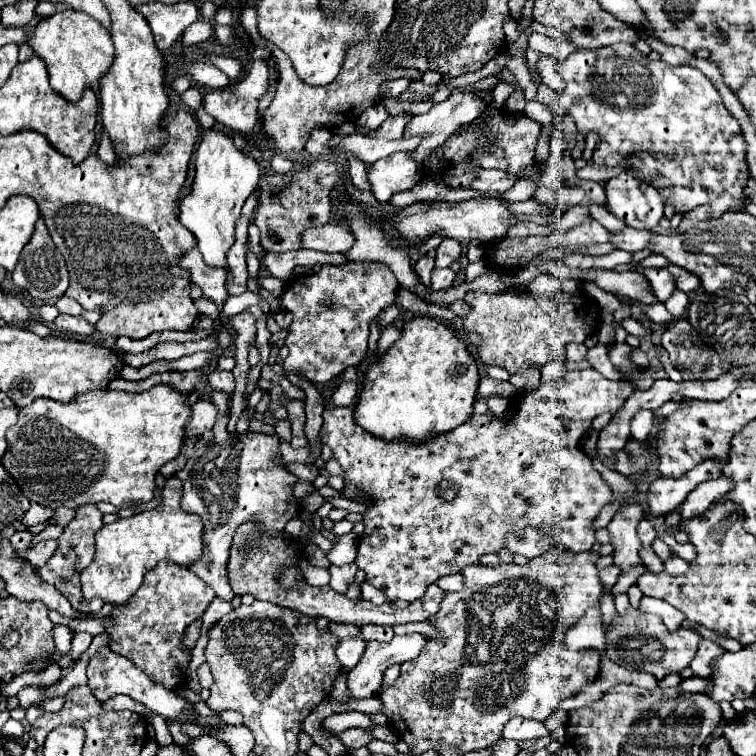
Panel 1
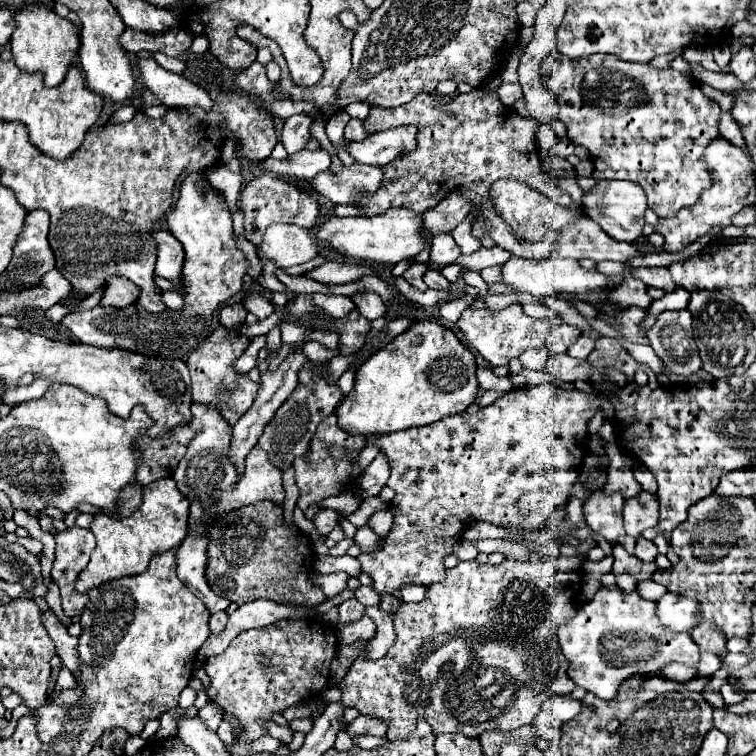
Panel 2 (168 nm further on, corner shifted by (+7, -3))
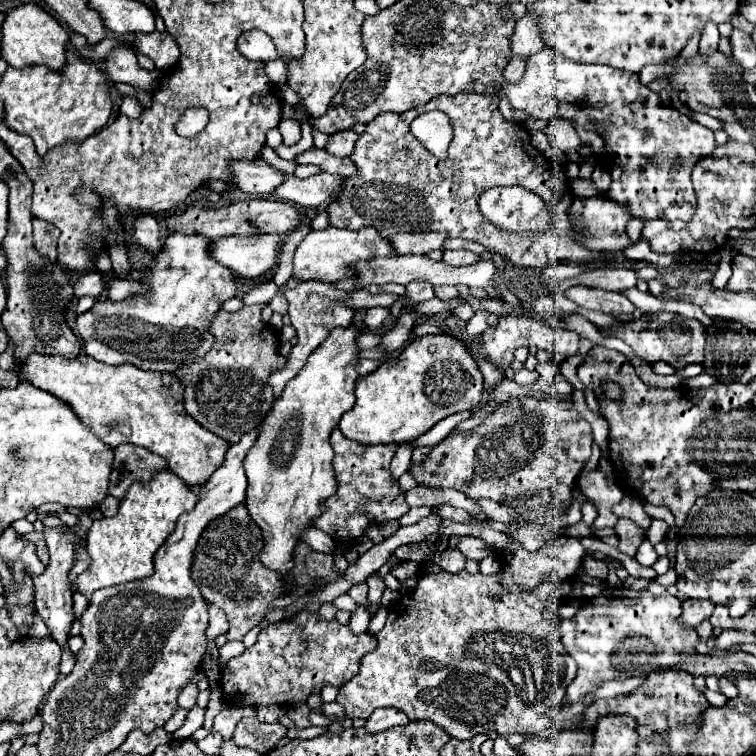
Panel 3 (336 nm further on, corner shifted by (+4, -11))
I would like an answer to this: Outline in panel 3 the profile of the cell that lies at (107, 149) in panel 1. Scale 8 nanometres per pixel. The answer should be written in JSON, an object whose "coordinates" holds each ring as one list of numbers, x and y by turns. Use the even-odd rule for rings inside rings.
{"coordinates":[[126,97,124,103,122,103,122,107,120,107,120,111,122,111,122,115,126,115,126,117,130,117,130,119,138,119,144,109,142,109,142,105,140,105,136,99]]}

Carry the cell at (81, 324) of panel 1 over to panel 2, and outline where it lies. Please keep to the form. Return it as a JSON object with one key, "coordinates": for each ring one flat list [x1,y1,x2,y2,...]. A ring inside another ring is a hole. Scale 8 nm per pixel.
{"coordinates":[[189,173,181,185,179,201,173,211,167,215,167,227,183,245,185,251,185,267,181,269,179,291,185,299,183,309,179,311,163,311,163,313,147,313,137,311,137,305,129,305,123,309,97,305,91,311,69,313,61,325,67,327,79,343,105,347,105,349,125,349,131,353,141,353,149,357,185,357,213,329,215,311,241,291,241,279,247,271,247,259,235,247,231,213,223,195,215,195,213,187,207,187,203,195,195,185,197,179,205,177,203,173]]}

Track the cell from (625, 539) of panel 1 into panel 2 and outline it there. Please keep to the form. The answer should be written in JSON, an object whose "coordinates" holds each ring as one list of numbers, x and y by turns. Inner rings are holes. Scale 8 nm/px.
{"coordinates":[[603,489,593,491,583,503,583,513,587,525,605,537,609,543,617,543,617,537,625,535,623,529,623,505,625,499,621,493,605,493]]}

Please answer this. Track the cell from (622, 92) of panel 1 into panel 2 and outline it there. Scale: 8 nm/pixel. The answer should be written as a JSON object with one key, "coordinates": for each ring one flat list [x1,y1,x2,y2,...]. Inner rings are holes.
{"coordinates":[[551,51,543,63,541,63,541,81,545,83,545,89,549,89,557,103,559,103,559,119,565,123,565,127,569,129,569,139,573,145,581,145,585,147,589,153,591,153,591,159,595,163,595,171,593,171,593,179,601,181,601,179,627,179,627,181,635,181,643,187,645,195,647,195,647,203,649,203,649,209,653,209,659,217,669,217,669,215,675,215,679,209,683,207,691,207,697,203,697,197,703,189,709,189,713,183,711,183,711,177,709,173,703,169,701,165,701,157,703,157,703,151,705,147,719,137,719,131,717,131,717,125,719,125,719,117,721,117,721,109,717,103,711,103,701,91,699,87,695,85,695,81,689,77,689,75,681,75,679,71,675,69,669,69,669,71,659,71,651,65,643,65,643,63,625,63,621,59,617,59,615,55,591,55,591,57,581,57,581,59,569,59,565,55,561,55,559,51]]}

